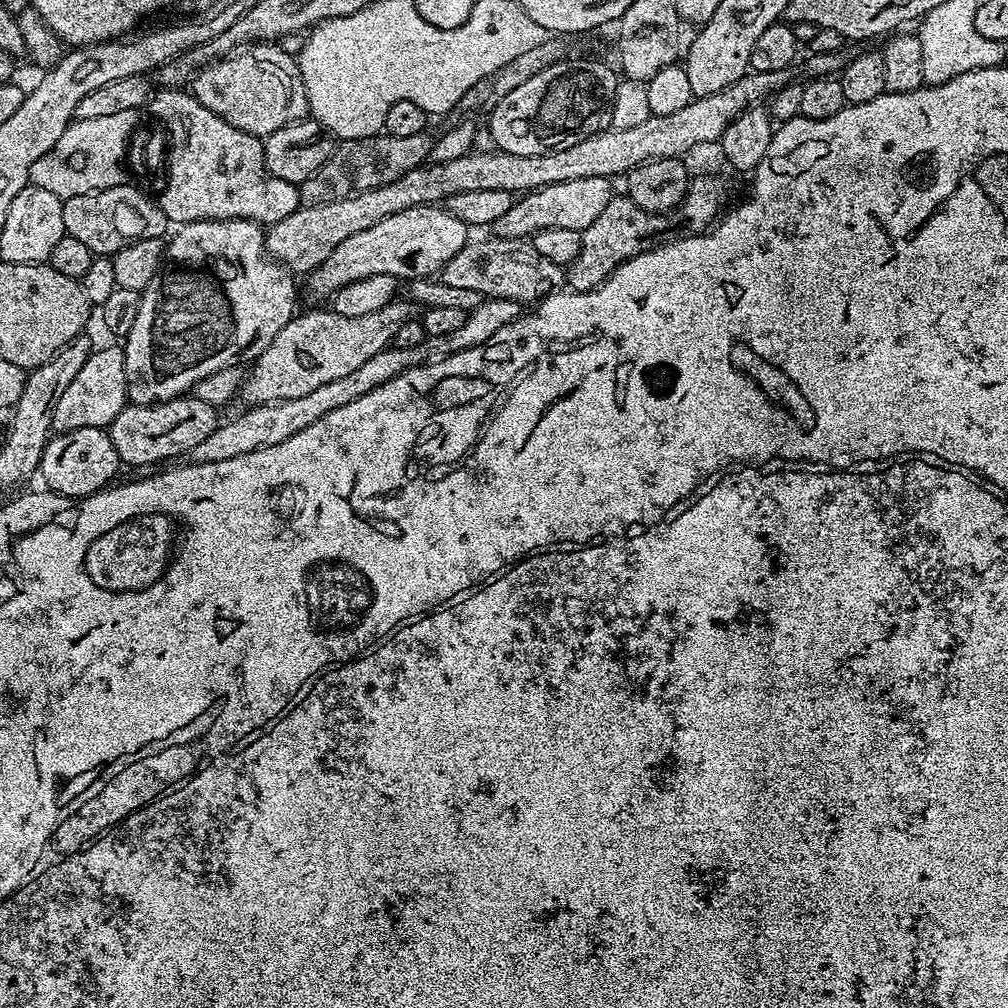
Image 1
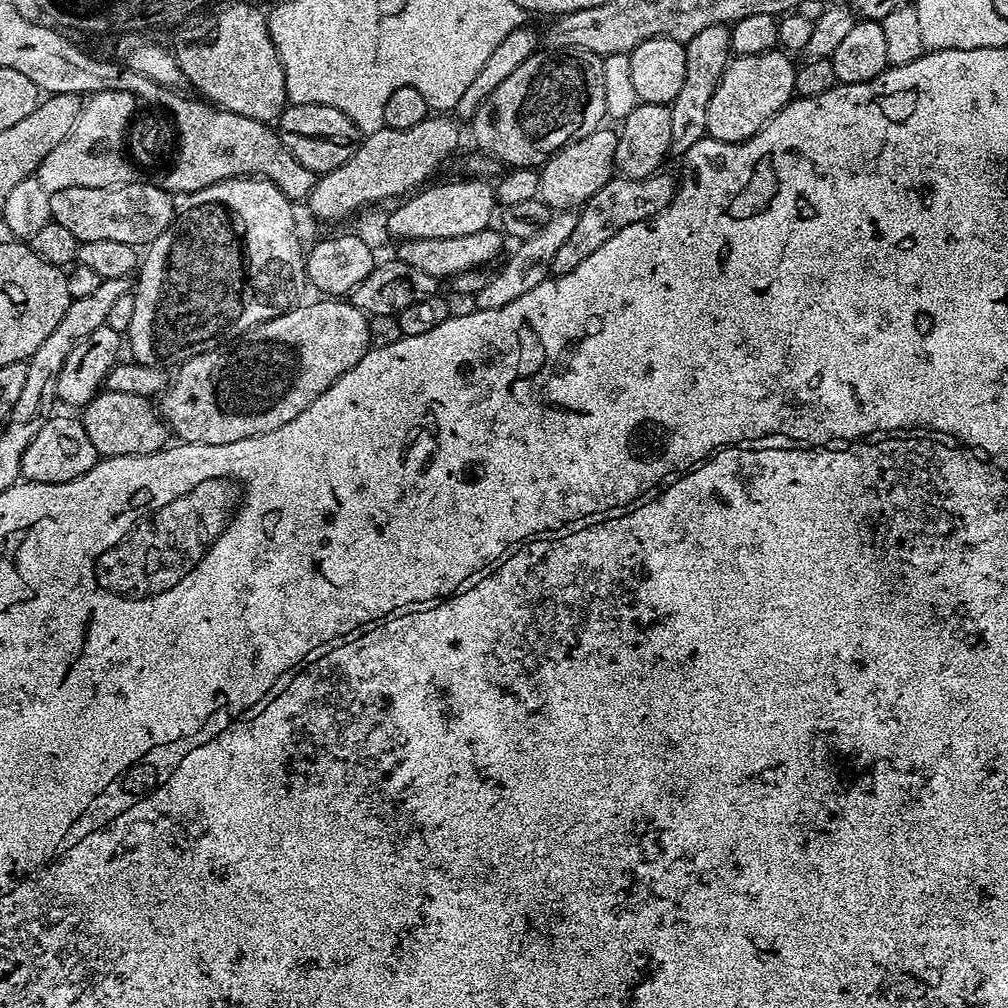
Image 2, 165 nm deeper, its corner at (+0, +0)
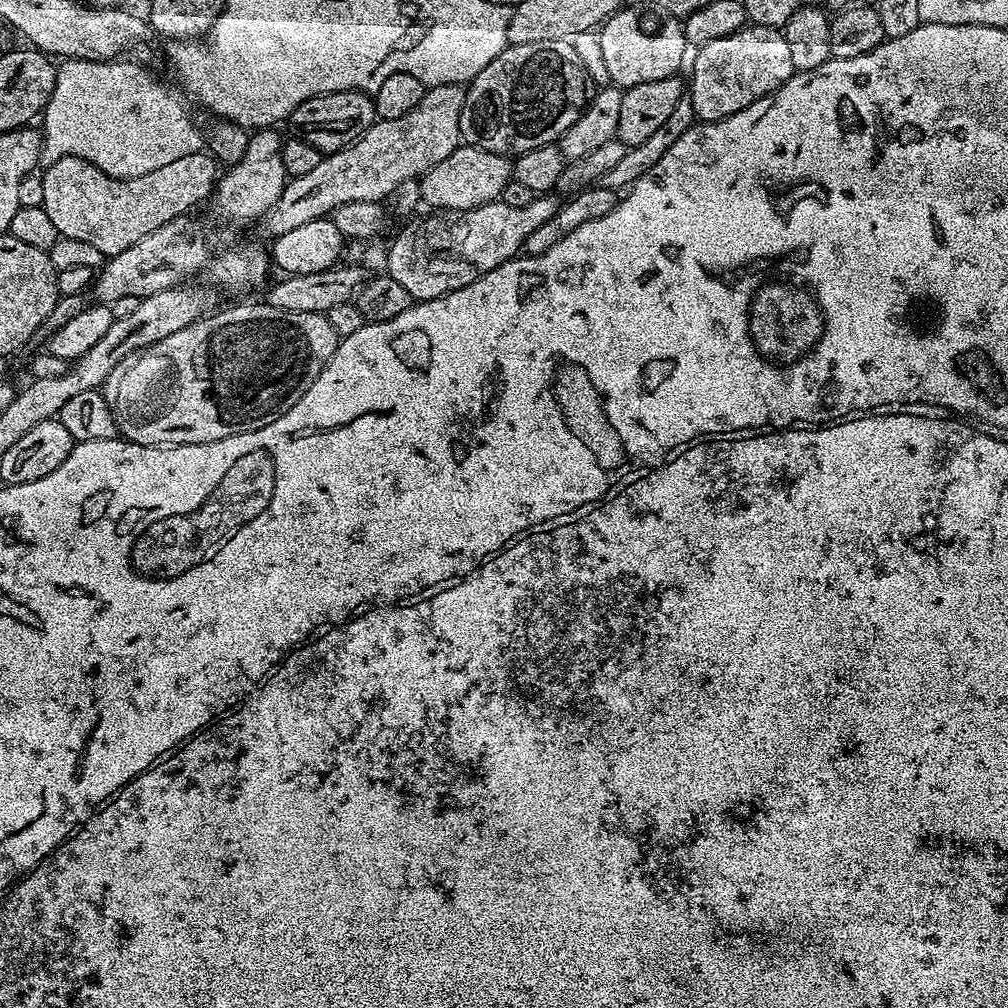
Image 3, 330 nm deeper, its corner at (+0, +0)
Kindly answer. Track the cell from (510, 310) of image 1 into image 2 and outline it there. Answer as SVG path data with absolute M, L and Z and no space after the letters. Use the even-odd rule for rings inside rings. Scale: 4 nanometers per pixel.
M553 211L550 222L546 222L544 227L537 230L530 239L519 241L515 245L516 249L512 253L511 251L507 253L508 261L506 256L503 263L495 269L497 272L485 279L482 290L478 290L474 297L475 307L482 310L496 310L498 306L506 306L506 302L514 302L514 298L520 298L522 294L526 294L526 290L534 290L534 286L548 279L554 262L554 254L558 254L562 242L570 238L574 226L578 226L578 215L575 211Z

